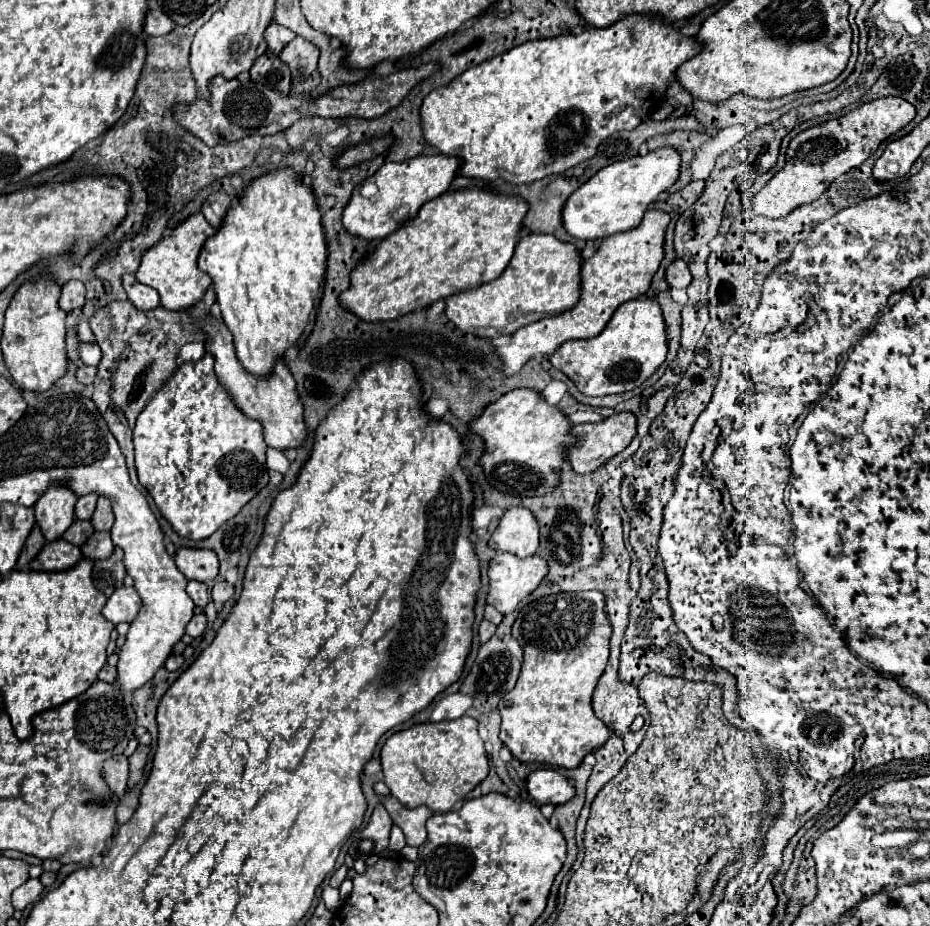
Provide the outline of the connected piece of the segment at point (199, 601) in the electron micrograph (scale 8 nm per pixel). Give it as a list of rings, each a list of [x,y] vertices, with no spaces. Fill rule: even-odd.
[[[189,581],[187,593],[189,593],[189,597],[195,601],[195,605],[199,605],[199,607],[203,607],[203,609],[207,607],[207,603],[209,603],[209,593],[207,593],[207,585],[205,585],[205,583]]]

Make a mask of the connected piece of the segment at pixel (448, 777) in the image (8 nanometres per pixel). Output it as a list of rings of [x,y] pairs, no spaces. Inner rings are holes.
[[[463,715],[453,721],[427,721],[393,733],[381,747],[383,783],[403,807],[427,805],[433,811],[451,811],[473,791],[489,771],[477,721]]]

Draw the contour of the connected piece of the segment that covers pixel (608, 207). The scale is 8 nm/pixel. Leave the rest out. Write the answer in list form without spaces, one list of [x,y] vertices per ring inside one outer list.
[[[663,147],[653,153],[647,153],[645,157],[635,155],[631,159],[617,161],[599,169],[565,201],[561,215],[565,231],[579,239],[605,239],[613,233],[637,227],[643,219],[647,205],[655,201],[661,191],[665,191],[677,181],[679,163],[679,153],[671,147]]]

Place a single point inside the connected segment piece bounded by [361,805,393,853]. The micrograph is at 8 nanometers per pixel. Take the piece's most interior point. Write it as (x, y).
(377, 830)

